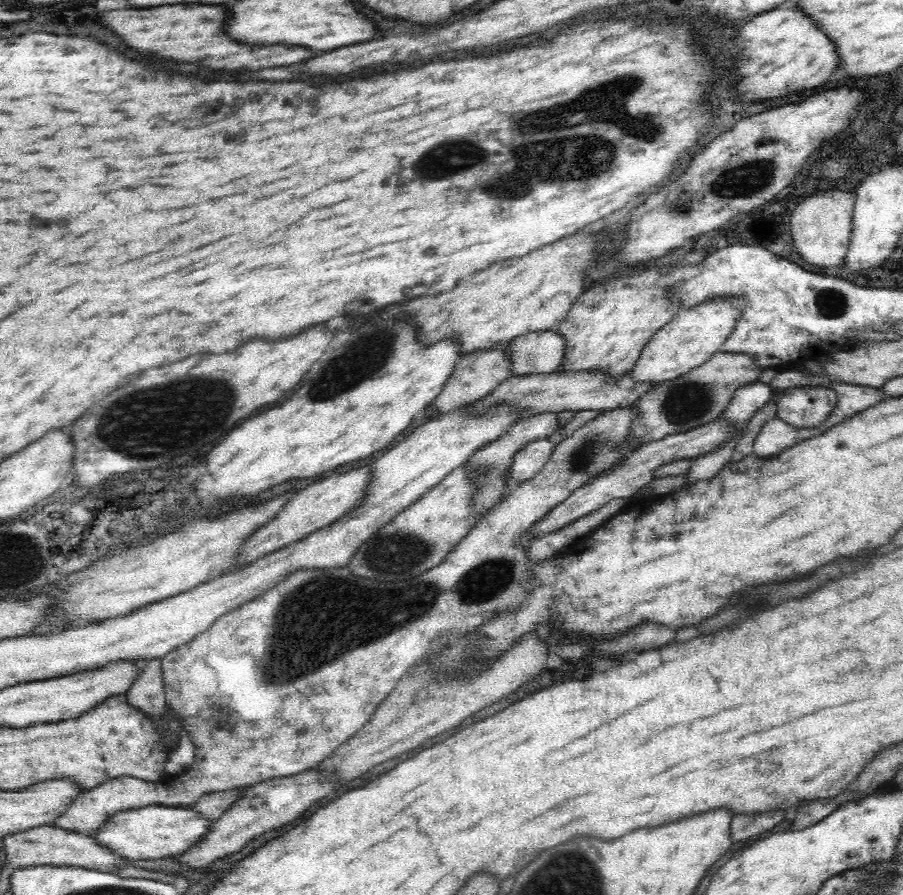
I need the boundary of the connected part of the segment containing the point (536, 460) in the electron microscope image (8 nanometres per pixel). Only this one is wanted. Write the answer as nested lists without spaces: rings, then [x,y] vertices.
[[[540,438],[539,441],[528,442],[512,458],[511,478],[520,483],[534,478],[548,462],[551,451],[554,449],[555,446],[549,438]]]

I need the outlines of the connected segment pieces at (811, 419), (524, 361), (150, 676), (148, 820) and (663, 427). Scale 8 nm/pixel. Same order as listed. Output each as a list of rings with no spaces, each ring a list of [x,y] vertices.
[[[831,387],[786,388],[777,402],[777,417],[795,430],[812,430],[827,420],[837,402]]]
[[[534,331],[513,338],[509,354],[514,376],[546,374],[562,366],[565,340],[556,331]]]
[[[150,659],[146,662],[142,674],[126,693],[130,705],[153,718],[162,716],[167,704],[161,671],[160,660]]]
[[[192,805],[184,807],[172,806],[147,806],[138,810],[119,811],[101,824],[100,830],[92,834],[93,840],[101,845],[101,848],[109,849],[109,852],[117,853],[117,856],[129,858],[129,860],[154,860],[173,855],[184,854],[194,843],[199,843],[209,828],[216,820],[198,816]]]
[[[721,350],[690,372],[671,381],[653,385],[634,404],[639,407],[639,414],[632,421],[632,438],[635,438],[636,442],[649,443],[670,434],[687,433],[688,430],[705,426],[727,408],[732,394],[740,386],[756,383],[763,369],[755,362],[755,355],[748,352],[725,353]]]

